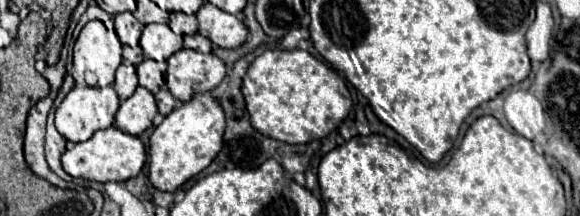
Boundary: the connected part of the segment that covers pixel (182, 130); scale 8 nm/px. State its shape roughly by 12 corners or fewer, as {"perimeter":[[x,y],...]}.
{"perimeter":[[211,93],[155,127],[149,183],[177,191],[217,157],[225,115]]}

